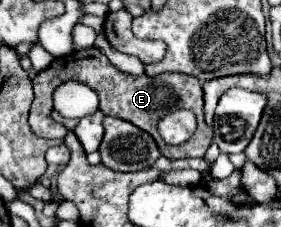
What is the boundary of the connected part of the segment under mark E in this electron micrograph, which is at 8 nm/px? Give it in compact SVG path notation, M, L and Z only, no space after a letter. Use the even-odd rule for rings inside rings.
M82 49L82 51L74 51L72 55L66 57L58 57L52 61L50 67L46 67L44 71L40 71L32 83L34 83L34 103L30 107L30 127L38 137L54 137L54 139L64 139L66 135L66 127L55 122L50 113L53 111L52 93L56 91L56 87L60 87L64 81L80 81L84 85L88 85L90 89L94 89L98 93L100 99L100 111L104 115L114 115L120 119L126 119L130 123L134 123L136 127L140 127L142 131L148 131L154 141L160 147L160 153L168 159L182 159L182 157L204 157L206 149L212 145L212 127L204 121L204 101L202 101L202 83L186 73L162 73L158 77L148 77L148 75L126 75L122 71L118 71L116 67L110 65L110 61L106 59L106 55L96 49ZM178 109L190 109L196 113L198 117L198 129L192 135L190 141L182 143L182 145L166 145L160 139L160 133L156 131L156 123L160 121L162 115L166 115L168 111L178 111Z

